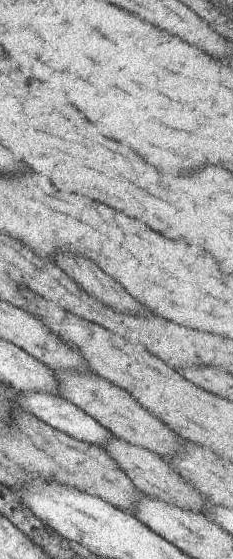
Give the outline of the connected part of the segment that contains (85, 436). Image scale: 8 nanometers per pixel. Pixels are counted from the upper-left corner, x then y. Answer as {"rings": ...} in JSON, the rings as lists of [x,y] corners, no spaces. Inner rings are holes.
{"rings":[[[23,392],[24,407],[38,420],[83,443],[104,449],[114,435],[60,395]]]}

